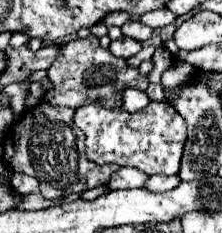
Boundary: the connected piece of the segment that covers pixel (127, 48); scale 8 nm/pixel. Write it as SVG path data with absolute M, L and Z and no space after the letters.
M117 39L117 41L111 41L109 51L111 51L115 57L129 59L129 57L133 57L135 53L141 51L141 43L137 43L135 39Z

